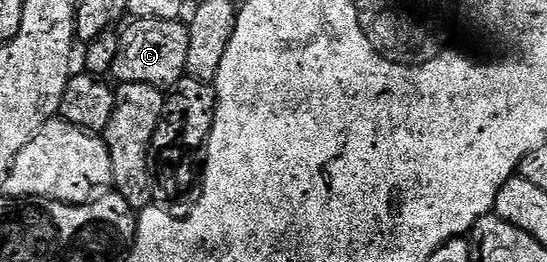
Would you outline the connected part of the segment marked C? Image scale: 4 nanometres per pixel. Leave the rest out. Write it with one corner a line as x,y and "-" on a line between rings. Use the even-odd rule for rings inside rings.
138,19
119,32
118,57
110,72
117,84
141,83
161,89
173,87
186,75
186,56
190,53
190,33
187,22
180,19

